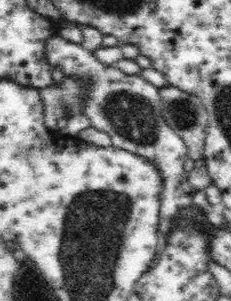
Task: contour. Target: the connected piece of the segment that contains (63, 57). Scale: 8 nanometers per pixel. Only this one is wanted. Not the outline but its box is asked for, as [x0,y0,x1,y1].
[45,37,192,250]

